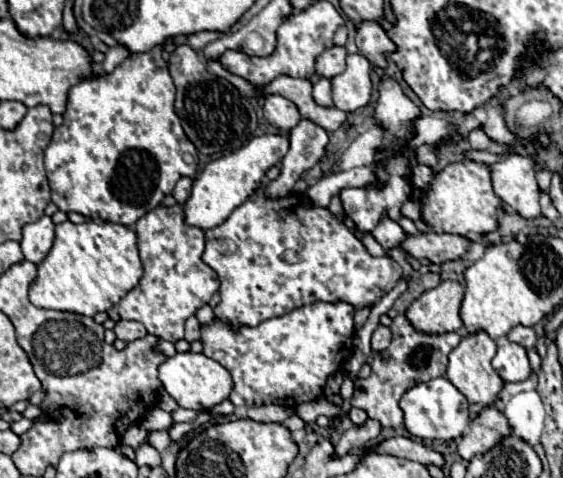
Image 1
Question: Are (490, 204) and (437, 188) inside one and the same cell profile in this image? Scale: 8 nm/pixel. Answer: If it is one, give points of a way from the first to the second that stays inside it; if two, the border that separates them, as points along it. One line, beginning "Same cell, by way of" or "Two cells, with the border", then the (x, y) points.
Same cell, by way of (464, 190)

